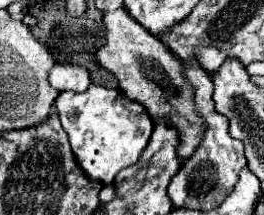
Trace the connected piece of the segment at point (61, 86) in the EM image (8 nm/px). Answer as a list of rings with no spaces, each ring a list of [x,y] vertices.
[[[53,65],[53,69],[49,71],[49,83],[57,89],[57,91],[87,91],[91,85],[89,73],[83,67],[77,65]]]

